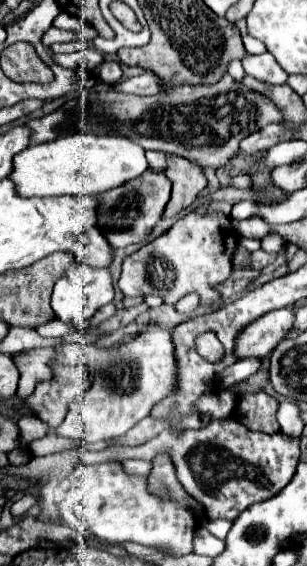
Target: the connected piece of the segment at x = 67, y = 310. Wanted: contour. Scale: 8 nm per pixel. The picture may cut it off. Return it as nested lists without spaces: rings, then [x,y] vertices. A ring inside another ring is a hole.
[[[77,264],[75,268],[67,270],[65,276],[55,284],[53,288],[53,296],[51,296],[51,308],[55,312],[55,316],[65,322],[65,324],[71,324],[73,326],[73,332],[77,334],[83,334],[89,326],[89,320],[93,318],[93,314],[113,302],[113,284],[111,284],[111,274],[109,270],[91,270],[83,264]]]

